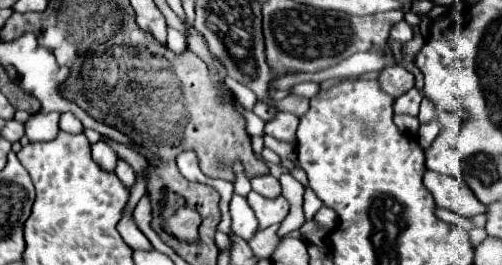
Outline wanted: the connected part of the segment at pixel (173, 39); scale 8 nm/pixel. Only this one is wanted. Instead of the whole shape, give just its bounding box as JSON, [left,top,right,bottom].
[167,28,187,52]

